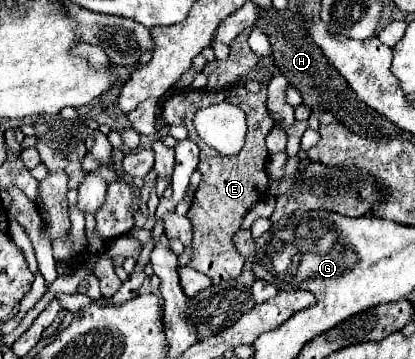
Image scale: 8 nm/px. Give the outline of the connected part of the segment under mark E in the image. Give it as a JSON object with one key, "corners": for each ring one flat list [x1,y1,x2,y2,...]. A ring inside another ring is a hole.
{"corners":[[264,84,264,88,260,88,258,96,260,96,260,98,258,98,260,104,258,104,256,112,246,112,246,118,248,118,248,132,246,132,244,148,238,152,238,156,222,156,220,152,216,152,214,148,210,148,210,146,204,144,204,140,196,134,196,128,194,128,194,124,192,124,192,112,184,106,184,98,186,98,184,92,174,94,172,98,168,98,168,100,164,102,164,112,162,112,164,120,166,120,168,124,182,124,182,126,186,126,188,132,190,132,190,140,194,140,194,142,200,146,200,164,198,164,198,170,202,172,202,182,200,182,200,186,198,186,198,190,196,190,194,204,192,204,190,210,188,210,188,218,190,218,192,228,194,228,194,242,192,242,192,250,194,250,194,252,192,252,192,256,190,256,188,266,194,268,194,270,198,270,198,272,202,272,202,274,206,274,206,276,210,276,214,284,226,282,226,280,236,278,236,276,240,276,242,273,245,260,241,254,238,254,238,250,236,250,234,246,234,234,240,230,240,224,242,224,246,212,250,210,250,206,268,196,268,174,264,172,264,170,266,170,266,162,268,162,268,150,266,150,266,142,264,142,264,140,266,140,268,132,274,128,274,120,272,120,272,116,268,114,268,108,266,108,266,84]]}

